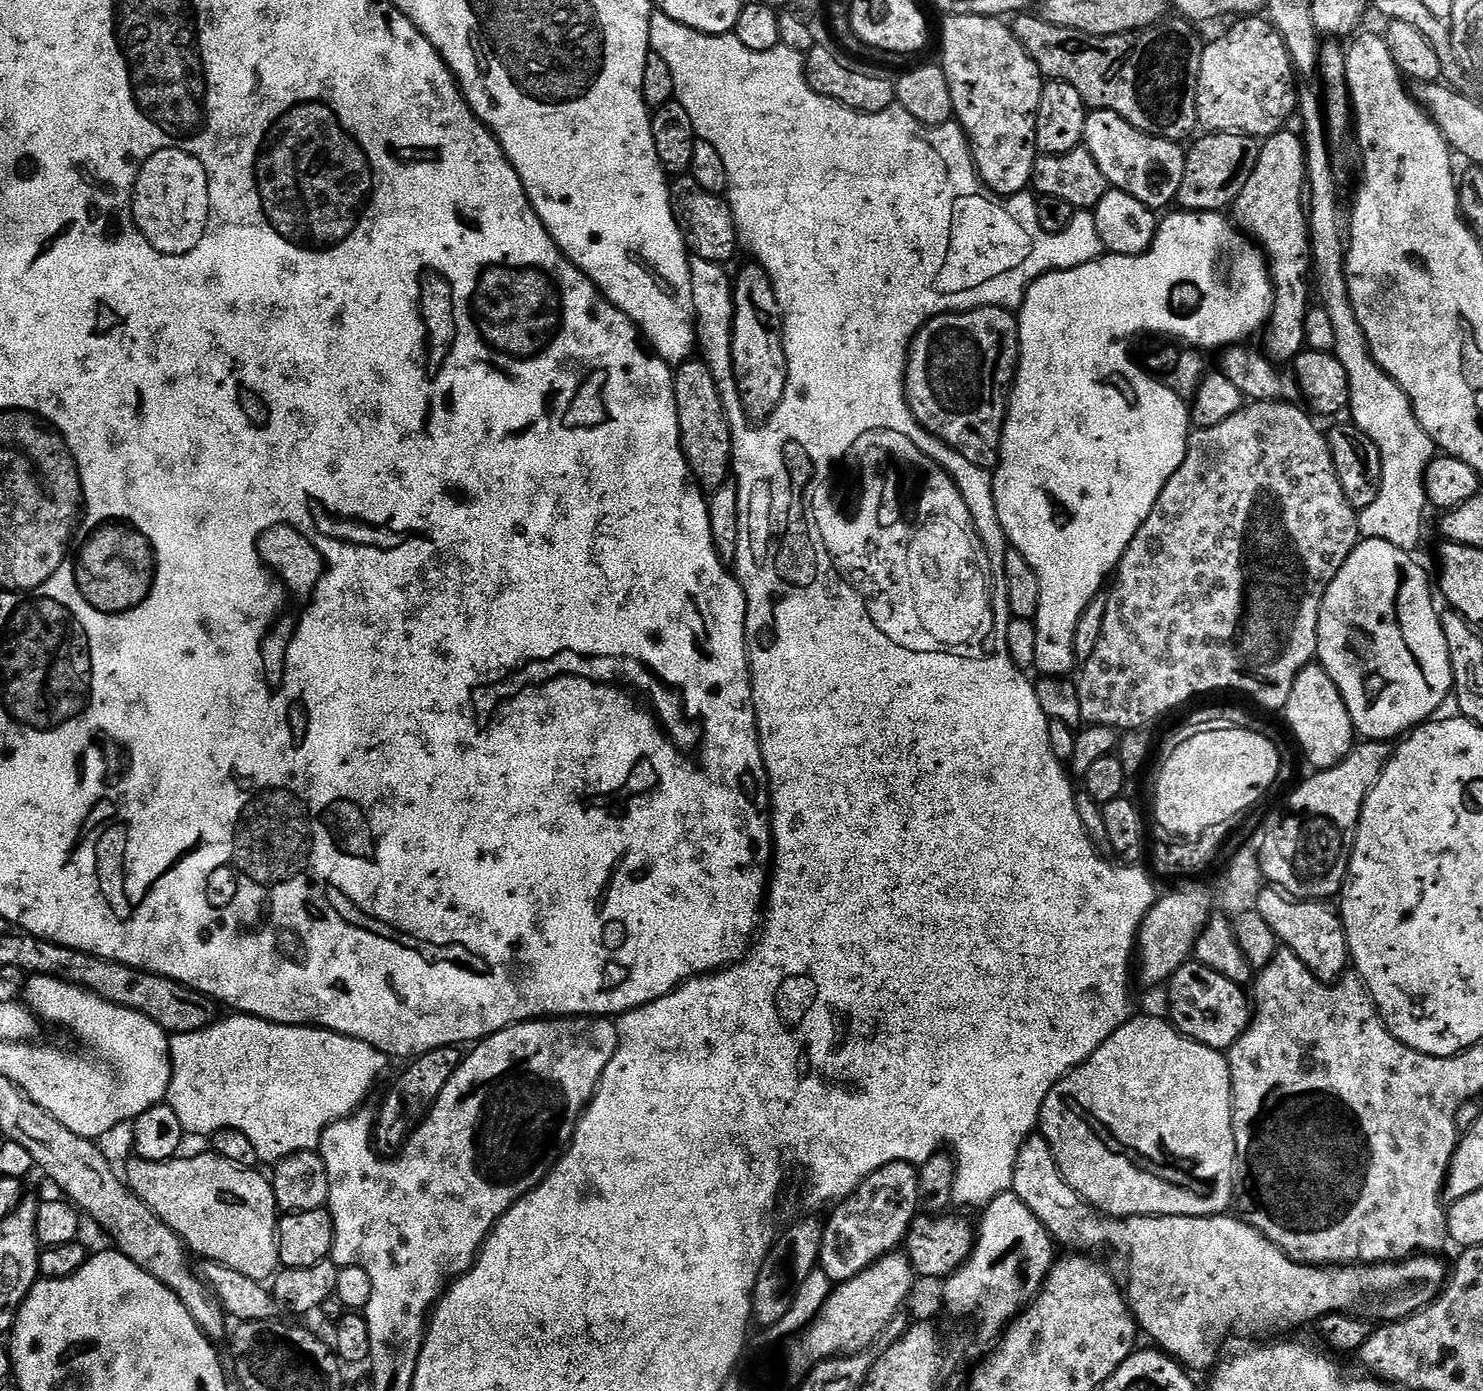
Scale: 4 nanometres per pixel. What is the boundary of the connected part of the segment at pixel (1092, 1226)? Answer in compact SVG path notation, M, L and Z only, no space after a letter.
M1035 1132L1028 1136L1026 1142L1022 1144L1022 1150L1018 1154L1018 1162L1014 1170L1014 1182L1011 1191L1015 1192L1018 1198L1022 1198L1022 1202L1026 1202L1026 1206L1030 1206L1030 1210L1038 1218L1038 1222L1042 1222L1042 1226L1046 1226L1046 1230L1053 1238L1057 1245L1065 1244L1065 1249L1075 1250L1080 1254L1096 1254L1099 1248L1104 1248L1108 1244L1108 1248L1114 1255L1120 1259L1120 1264L1124 1267L1124 1272L1128 1275L1128 1288L1126 1284L1126 1299L1128 1301L1128 1309L1132 1312L1132 1317L1136 1319L1139 1331L1144 1332L1153 1340L1155 1347L1159 1351L1169 1355L1173 1360L1180 1361L1185 1368L1193 1373L1204 1372L1217 1367L1220 1356L1220 1343L1227 1338L1228 1332L1253 1332L1254 1335L1260 1336L1263 1332L1272 1332L1275 1328L1288 1328L1291 1324L1308 1324L1318 1322L1324 1316L1333 1314L1351 1314L1361 1317L1369 1322L1395 1322L1404 1320L1407 1316L1412 1316L1415 1312L1421 1312L1423 1308L1427 1308L1446 1287L1446 1281L1449 1279L1450 1272L1439 1259L1436 1254L1417 1254L1409 1256L1407 1260L1399 1261L1395 1264L1346 1264L1343 1266L1313 1266L1311 1264L1300 1264L1296 1260L1289 1258L1278 1245L1270 1238L1266 1238L1254 1226L1250 1226L1246 1221L1241 1220L1236 1214L1221 1214L1219 1216L1130 1216L1127 1218L1113 1218L1095 1208L1083 1200L1076 1191L1068 1185L1064 1176L1060 1172L1056 1159L1053 1158L1053 1150L1049 1143L1046 1142L1044 1136Z

